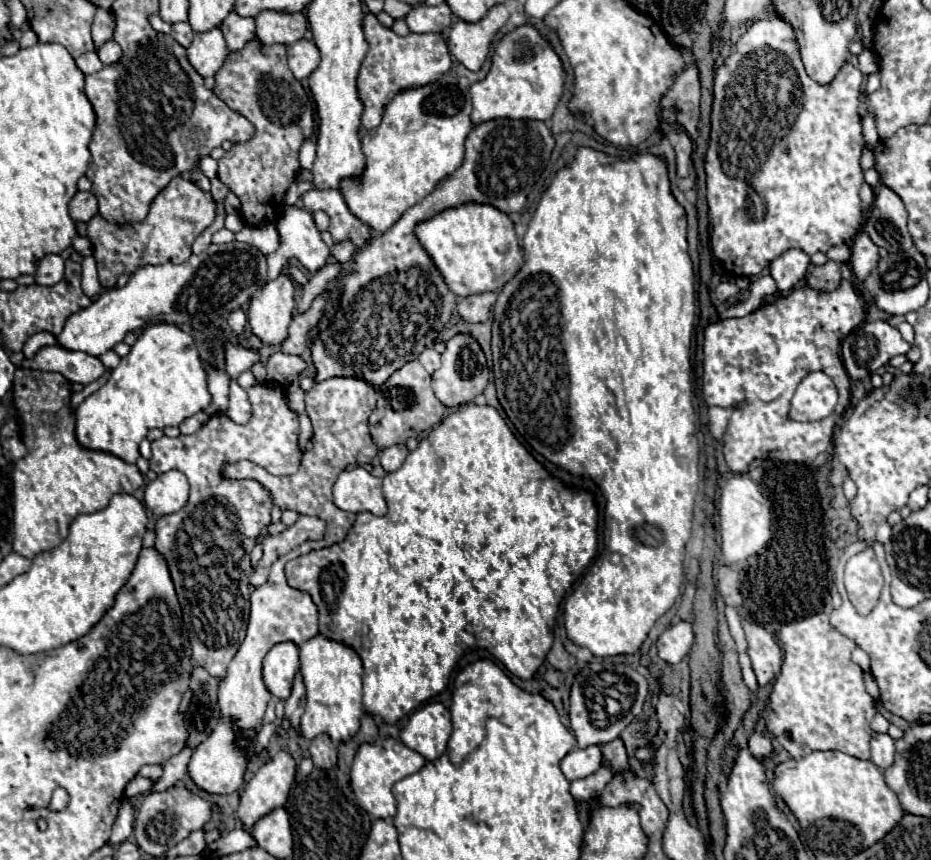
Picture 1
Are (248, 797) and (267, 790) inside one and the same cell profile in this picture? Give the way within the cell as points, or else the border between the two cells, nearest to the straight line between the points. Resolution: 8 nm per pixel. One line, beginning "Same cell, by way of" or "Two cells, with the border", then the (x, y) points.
Same cell, by way of (258, 789)

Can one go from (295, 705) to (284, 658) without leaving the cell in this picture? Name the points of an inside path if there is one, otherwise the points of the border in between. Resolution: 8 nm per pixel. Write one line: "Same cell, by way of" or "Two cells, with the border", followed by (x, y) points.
Two cells, with the border (285, 702), (290, 697), (294, 678), (296, 672), (299, 670)

